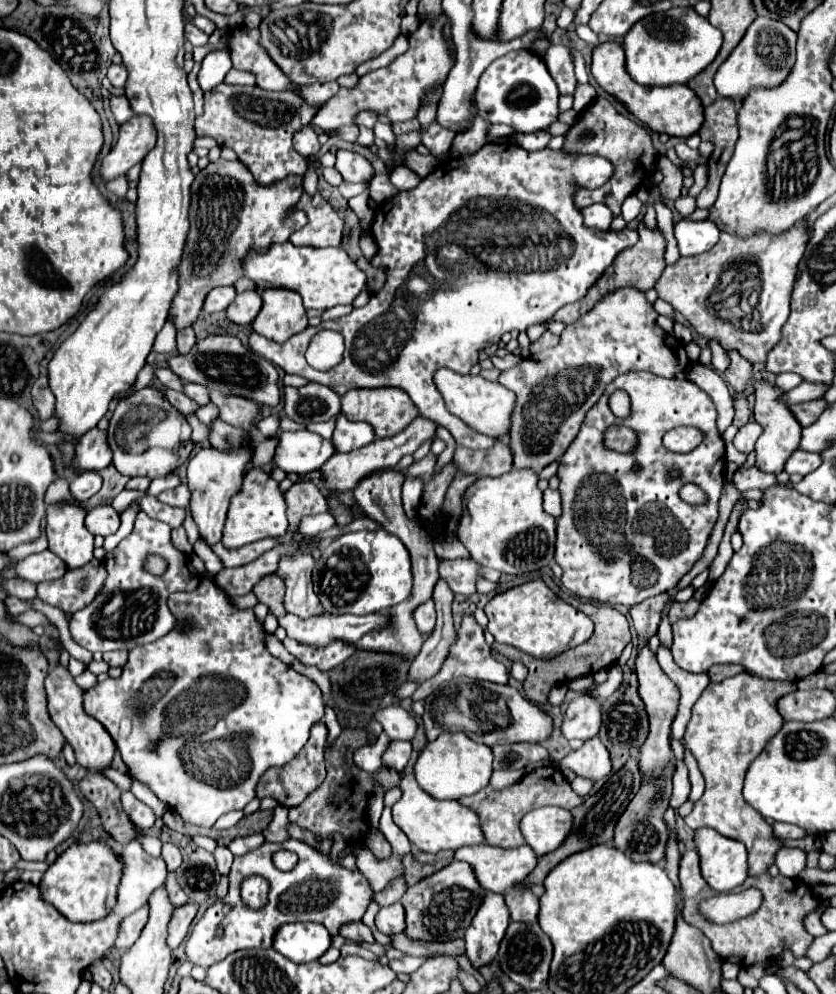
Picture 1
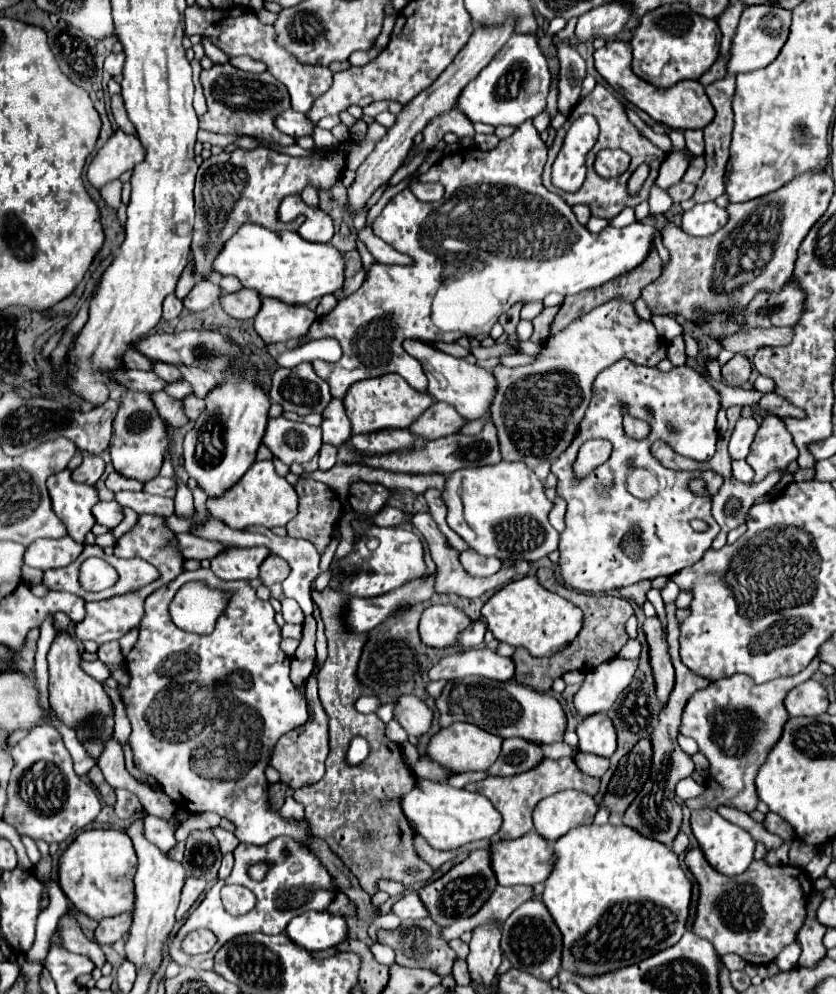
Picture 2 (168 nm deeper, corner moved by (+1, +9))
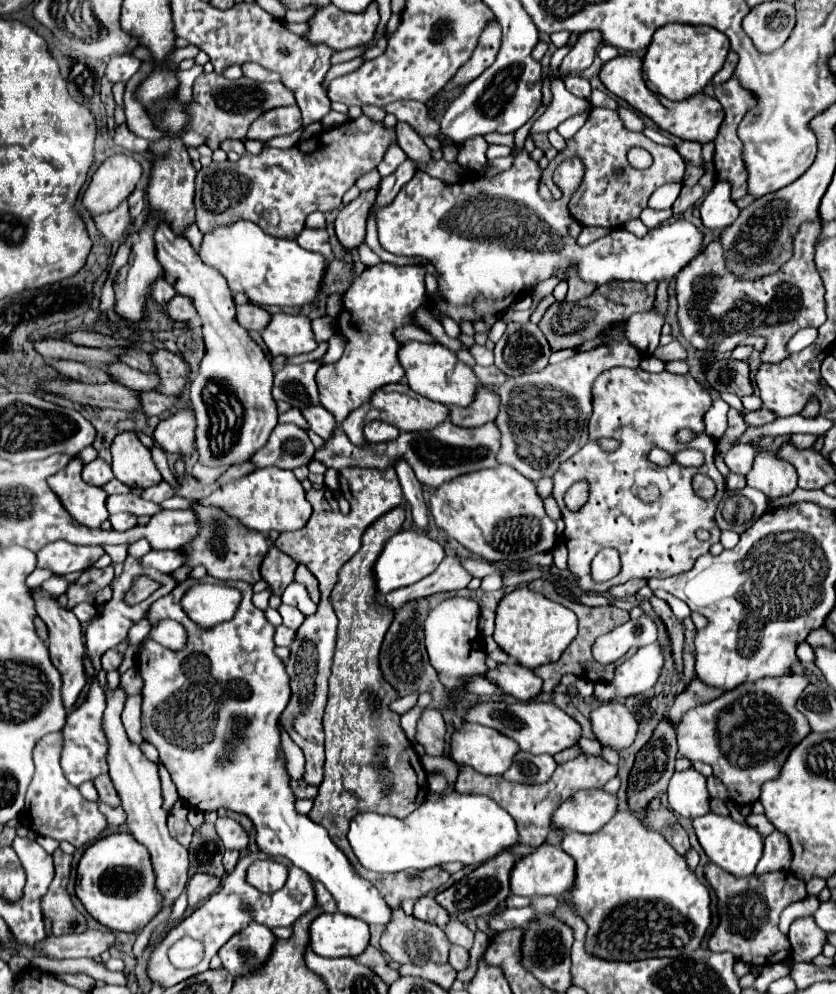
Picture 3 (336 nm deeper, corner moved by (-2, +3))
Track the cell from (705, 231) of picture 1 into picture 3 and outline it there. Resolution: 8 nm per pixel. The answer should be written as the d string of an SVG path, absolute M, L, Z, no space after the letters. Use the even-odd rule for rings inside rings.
M725 180L717 182L705 194L699 212L701 212L703 226L709 230L723 230L731 226L741 212L735 200L731 198L731 182L725 182Z

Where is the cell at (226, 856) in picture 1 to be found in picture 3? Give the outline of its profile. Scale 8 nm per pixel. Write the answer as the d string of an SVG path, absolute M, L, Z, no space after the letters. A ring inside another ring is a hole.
M219 818L217 820L217 834L221 836L227 850L245 850L249 844L249 834L245 828L235 822L233 818Z

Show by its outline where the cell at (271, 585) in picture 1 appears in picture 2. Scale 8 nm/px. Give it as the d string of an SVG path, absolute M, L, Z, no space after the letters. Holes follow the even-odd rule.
M270 554L262 566L260 566L260 580L264 586L270 588L272 596L276 600L284 600L284 594L282 594L282 582L286 580L286 576L290 574L290 566L286 560L282 560L280 556L274 556Z

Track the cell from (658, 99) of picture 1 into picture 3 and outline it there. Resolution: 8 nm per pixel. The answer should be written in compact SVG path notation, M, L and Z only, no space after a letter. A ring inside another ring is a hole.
M617 56L613 60L609 60L607 64L603 64L601 68L601 82L605 84L605 88L615 94L617 98L625 100L631 108L635 108L637 112L641 112L643 116L651 118L661 130L681 138L681 140L697 140L701 144L715 140L719 126L725 118L725 112L721 108L721 104L705 94L699 96L691 96L691 100L683 100L683 102L671 102L659 94L653 94L645 80L643 80L643 72L641 72L641 58L637 56ZM721 112L721 118L719 118Z

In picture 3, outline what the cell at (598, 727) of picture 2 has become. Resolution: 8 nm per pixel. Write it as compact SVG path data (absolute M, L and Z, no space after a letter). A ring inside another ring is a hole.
M611 700L605 704L599 704L591 712L593 732L601 744L613 746L617 750L627 748L637 734L637 718L631 714L623 700Z

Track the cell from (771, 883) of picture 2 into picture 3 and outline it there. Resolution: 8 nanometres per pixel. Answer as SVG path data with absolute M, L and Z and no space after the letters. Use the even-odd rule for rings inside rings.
M715 864L705 866L705 878L719 898L719 916L721 916L717 930L709 938L709 950L731 952L737 960L743 960L751 966L775 964L789 958L791 946L787 944L787 936L779 932L779 916L789 904L807 898L805 884L801 880L791 876L791 872L787 870L769 872L763 876L737 878Z

